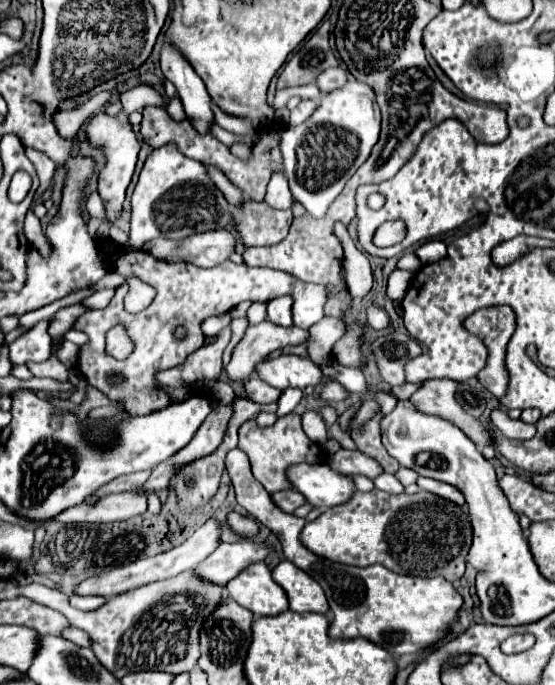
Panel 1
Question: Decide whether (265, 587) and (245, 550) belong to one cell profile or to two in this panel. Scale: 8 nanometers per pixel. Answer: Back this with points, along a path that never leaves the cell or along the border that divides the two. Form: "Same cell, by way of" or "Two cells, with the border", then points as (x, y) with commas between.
Two cells, with the border (224, 587), (232, 579), (234, 579), (234, 577), (237, 577), (242, 571), (245, 571), (252, 563), (263, 561)

